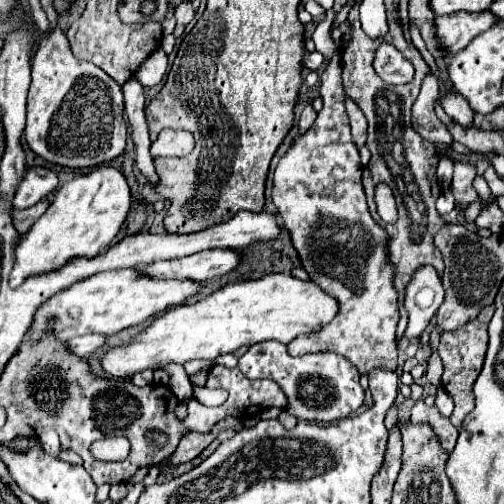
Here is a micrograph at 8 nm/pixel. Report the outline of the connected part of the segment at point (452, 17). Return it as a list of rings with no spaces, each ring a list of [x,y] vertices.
[[[489,10],[483,14],[445,14],[435,18],[439,46],[447,50],[447,56],[461,52],[475,36],[493,26],[497,18],[491,18]]]

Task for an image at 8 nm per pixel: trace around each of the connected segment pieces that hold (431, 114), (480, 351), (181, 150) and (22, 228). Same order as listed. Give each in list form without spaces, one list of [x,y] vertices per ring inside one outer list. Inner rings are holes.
[[[429,72],[425,76],[425,80],[423,80],[423,86],[421,86],[417,102],[413,104],[413,126],[429,142],[451,144],[453,138],[451,138],[449,130],[439,122],[439,118],[435,116],[435,110],[433,110],[437,94],[439,94],[437,76],[433,72]]]
[[[487,306],[481,310],[481,314],[467,322],[465,326],[453,330],[453,332],[443,332],[441,334],[441,344],[439,344],[439,356],[443,358],[443,366],[445,366],[445,372],[443,372],[443,388],[451,394],[451,398],[455,400],[455,410],[451,414],[451,424],[455,428],[461,426],[463,418],[473,410],[475,406],[475,396],[473,396],[473,384],[481,372],[481,366],[483,366],[483,358],[485,358],[485,350],[487,350],[487,324],[493,316],[493,306]]]
[[[164,129],[159,134],[156,142],[152,142],[150,154],[158,156],[186,156],[195,146],[193,135],[189,131]]]
[[[41,200],[35,206],[29,206],[25,210],[13,210],[13,224],[19,230],[19,234],[27,234],[27,230],[47,210],[47,206],[49,206],[49,200]]]

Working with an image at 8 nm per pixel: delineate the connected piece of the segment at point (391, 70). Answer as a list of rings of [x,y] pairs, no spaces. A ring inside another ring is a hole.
[[[391,44],[377,48],[373,66],[387,84],[407,84],[413,79],[412,64]]]

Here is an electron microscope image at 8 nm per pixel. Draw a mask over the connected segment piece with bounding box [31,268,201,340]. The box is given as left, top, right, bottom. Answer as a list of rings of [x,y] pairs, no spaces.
[[[135,268],[99,272],[51,296],[35,314],[35,320],[31,324],[31,338],[33,340],[41,338],[43,330],[47,328],[47,318],[51,316],[57,318],[55,336],[61,340],[71,340],[75,336],[89,334],[89,332],[115,334],[125,328],[145,324],[149,318],[161,314],[163,310],[169,310],[171,306],[183,304],[187,298],[195,296],[199,288],[201,284],[191,280],[147,278],[147,274],[141,274]]]

